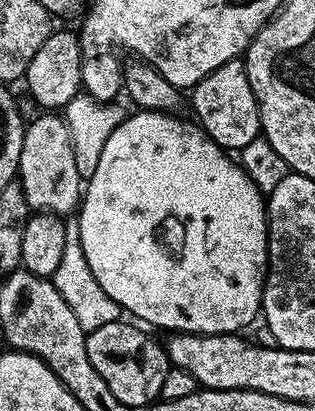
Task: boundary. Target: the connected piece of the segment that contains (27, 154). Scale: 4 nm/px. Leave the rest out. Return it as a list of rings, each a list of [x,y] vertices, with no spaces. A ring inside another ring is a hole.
[[[53,112],[39,115],[26,125],[19,159],[19,183],[27,205],[37,212],[52,215],[72,215],[82,201],[83,177],[77,170],[75,147],[64,117]]]

